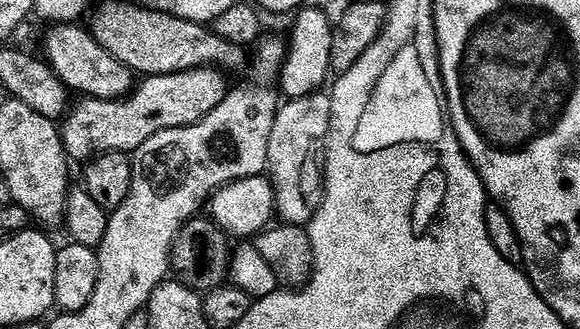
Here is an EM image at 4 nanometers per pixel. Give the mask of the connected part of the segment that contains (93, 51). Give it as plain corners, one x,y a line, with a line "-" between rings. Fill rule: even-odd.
56,24
51,27
53,30
49,32
48,39
44,42
44,50
48,53
46,62
52,67
53,72
65,83
69,91
80,94
86,94
92,100
120,100
125,97
133,89
134,79
133,71
125,67
110,52
102,48
102,45
95,42
91,33
87,29
84,30
80,24

